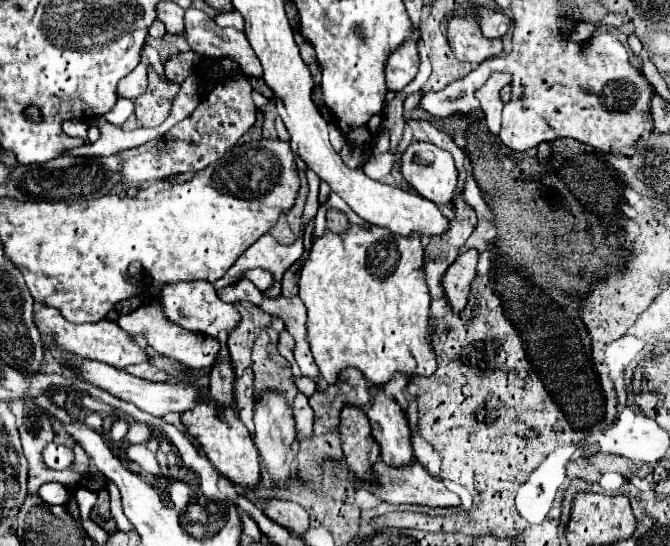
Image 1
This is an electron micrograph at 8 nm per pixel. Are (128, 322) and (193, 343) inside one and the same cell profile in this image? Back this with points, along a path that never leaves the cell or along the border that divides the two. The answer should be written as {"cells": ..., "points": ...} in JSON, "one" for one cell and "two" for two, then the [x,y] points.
{"cells":"one","points":[[184,342]]}

